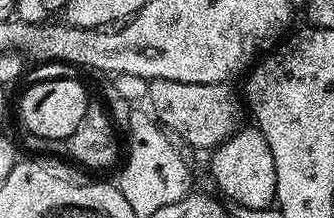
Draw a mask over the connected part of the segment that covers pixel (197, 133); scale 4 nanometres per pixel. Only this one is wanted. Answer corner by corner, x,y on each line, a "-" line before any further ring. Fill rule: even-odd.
155,78
148,85
147,103
154,118
166,130
177,133
193,147
209,151
230,138
240,126
243,103
233,86
230,82
193,83

